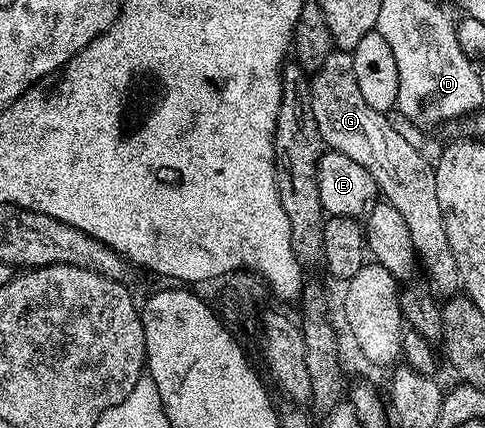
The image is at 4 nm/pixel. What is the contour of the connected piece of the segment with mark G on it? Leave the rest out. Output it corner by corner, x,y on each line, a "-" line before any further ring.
334,51
329,53
327,59
323,59
323,67
319,67
316,73
312,74
309,86
311,87
311,111
315,111
315,123
319,123
319,135
321,136
322,142
324,142
332,152
347,155
347,159
355,159
355,163
359,163
363,167
367,167
367,171
371,171
371,175
377,183
380,196
384,198
388,204
393,205
395,211
399,211
399,215
403,215
403,220
407,223
407,231
411,231
413,250
416,251
424,269
426,267
429,273
429,279
434,285
432,285
432,288
436,290
438,294
441,292
443,295
442,298
448,299
454,296
454,294
462,288
461,276
459,275
459,267
455,263
455,255
451,255
451,243
447,243
447,227
443,223
443,211
439,207
439,195
435,195
435,168
431,164
431,161
428,161
428,159
424,157
426,154
422,152
422,150
411,147
411,145
391,127
391,124
387,123
385,114
375,111
375,107
369,106
367,99
363,99
363,91
359,91
359,79
355,79
355,63
353,62
352,52

